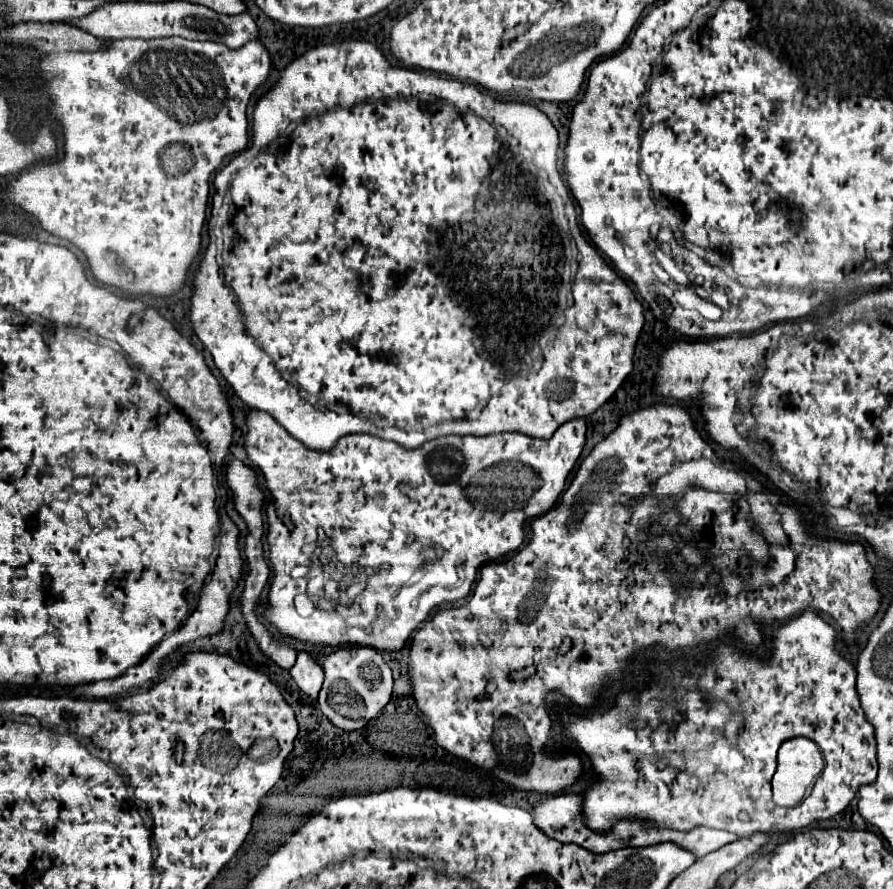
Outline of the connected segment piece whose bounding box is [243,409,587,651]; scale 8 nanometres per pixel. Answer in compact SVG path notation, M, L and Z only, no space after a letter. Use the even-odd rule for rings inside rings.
M247 409L245 425L247 433L243 447L247 451L249 465L263 473L265 487L271 491L271 503L267 505L267 543L273 575L263 617L285 637L293 637L309 645L327 645L327 621L331 621L331 617L323 609L317 609L311 617L301 617L295 611L293 599L305 591L305 579L293 579L291 569L297 567L297 557L303 557L301 549L307 543L331 547L343 545L342 559L346 560L345 565L351 570L354 565L366 572L375 573L375 569L381 569L385 575L393 575L393 583L395 575L407 577L409 583L409 587L403 589L401 585L401 589L393 591L391 607L378 613L373 629L345 628L353 629L353 643L373 647L377 651L401 651L409 635L435 609L439 609L439 605L455 603L469 595L483 563L495 561L521 547L525 539L525 523L547 513L557 503L561 491L565 489L565 481L585 447L587 433L585 419L573 419L561 425L551 439L535 439L521 433L495 433L485 437L443 435L423 443L417 449L405 449L395 441L359 433L341 437L329 451L315 451L291 437L269 413L261 409ZM504 461L511 461L513 469L493 471L487 481L479 481L485 475L479 473L480 470ZM355 556L362 556L358 563L355 563Z

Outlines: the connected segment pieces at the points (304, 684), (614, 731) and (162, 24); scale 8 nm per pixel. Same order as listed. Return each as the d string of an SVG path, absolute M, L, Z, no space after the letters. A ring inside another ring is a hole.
M303 651L297 655L297 663L291 667L289 675L293 677L299 691L317 697L323 685L323 669Z
M807 609L799 617L775 629L773 651L767 659L761 661L755 653L743 653L731 645L723 645L717 649L717 655L711 655L710 663L701 666L703 669L695 668L697 676L701 671L707 671L710 677L715 671L715 677L720 679L716 684L735 689L745 722L737 732L734 745L729 745L719 735L733 711L721 699L711 701L699 687L685 691L679 711L661 713L667 723L660 715L666 701L656 697L656 693L660 693L656 685L638 698L624 692L615 705L593 709L583 713L585 715L575 715L565 707L557 707L556 716L563 723L565 737L553 747L557 751L567 751L571 747L579 749L593 765L595 781L591 781L583 793L585 825L595 833L611 833L621 819L635 819L649 827L675 831L691 831L703 825L731 831L741 839L755 833L805 829L817 821L827 821L843 813L859 787L877 779L877 757L875 727L867 721L855 691L857 671L853 663L837 651L835 643L837 631L817 613ZM659 720L662 720L661 727L653 725L659 724ZM664 724L675 727L673 737ZM795 735L803 735L821 747L825 769L817 779L813 793L799 805L785 809L773 803L771 780L781 743ZM651 751L657 761L669 761L677 755L689 754L683 756L682 769L674 770L667 765L663 769L645 771L643 776L637 771L633 755Z
M169 1L169 3L107 3L91 11L81 19L67 19L65 23L79 27L97 39L155 39L155 37L185 37L195 41L217 41L227 45L229 49L239 49L251 39L257 39L257 25L253 17L245 11L241 15L219 15L203 5L187 3L187 1Z

